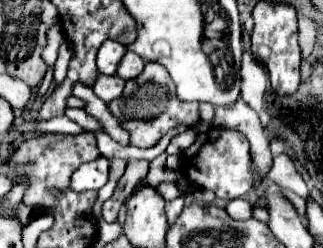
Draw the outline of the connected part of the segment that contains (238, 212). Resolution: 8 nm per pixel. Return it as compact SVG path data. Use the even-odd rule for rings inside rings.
M234 199L226 205L226 211L232 219L238 219L238 221L246 221L246 219L252 219L252 205L246 201L246 199Z

